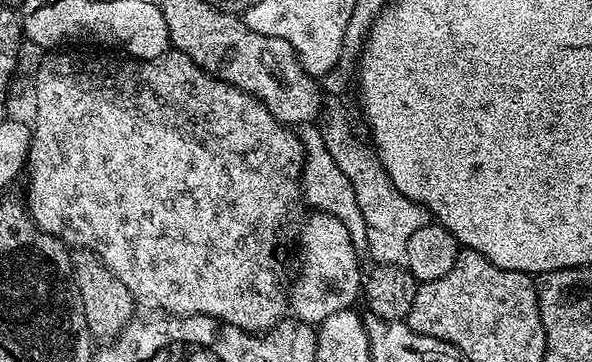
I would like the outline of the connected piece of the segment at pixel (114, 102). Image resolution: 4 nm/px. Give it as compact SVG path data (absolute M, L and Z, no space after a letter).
M52 50L52 51L49 51L49 52L48 52L48 53L47 53L47 55L45 55L45 56L48 56L48 57L46 57L46 58L45 58L45 60L44 60L44 61L42 61L42 62L41 62L41 64L40 64L40 65L38 65L38 66L37 66L37 68L36 68L36 120L35 120L35 119L34 119L34 127L33 127L33 129L32 129L32 145L31 145L31 146L30 146L30 154L29 154L29 155L28 155L28 167L27 167L27 169L26 169L26 180L27 180L27 176L28 176L28 200L27 200L27 199L26 199L26 207L27 207L27 210L28 210L28 214L29 214L29 216L31 216L31 218L32 218L32 220L33 220L33 221L34 221L34 223L36 223L36 224L37 224L37 225L38 225L38 226L39 226L39 228L41 228L41 230L42 230L42 231L43 231L43 232L45 232L45 233L46 233L46 234L50 234L50 235L51 235L51 236L56 236L56 237L58 237L58 238L59 238L59 240L60 240L60 241L61 241L61 242L62 242L62 243L63 243L63 244L67 244L67 245L68 245L68 247L69 247L69 249L72 249L72 250L75 250L75 249L78 249L78 248L85 248L85 250L86 250L86 251L87 251L87 252L92 252L92 253L93 253L93 254L94 254L94 255L96 255L96 256L97 256L97 257L98 257L98 259L100 259L100 261L101 261L101 262L103 262L103 264L104 264L104 265L105 265L105 266L106 266L106 267L108 267L108 269L109 269L109 270L110 270L110 271L111 271L111 272L112 272L112 273L113 273L113 274L114 274L114 275L115 275L115 276L117 276L117 278L118 278L118 279L119 279L119 280L120 280L120 281L121 281L121 282L122 282L122 286L126 286L126 290L130 290L130 291L131 291L131 292L132 292L132 294L133 294L133 297L135 297L135 299L136 299L136 300L137 300L137 301L140 301L140 300L145 300L145 302L146 302L146 303L148 303L148 304L152 304L152 305L148 305L148 306L155 306L155 307L156 307L156 308L157 308L157 309L159 309L159 311L162 311L162 312L170 312L170 313L172 313L172 315L174 315L174 316L213 316L213 318L215 318L215 320L218 320L218 321L220 321L220 323L221 323L221 324L232 324L232 325L234 325L234 327L235 327L235 328L241 328L241 330L242 330L242 331L244 331L244 332L250 332L250 333L253 333L253 334L263 334L263 333L265 333L265 332L267 332L267 331L268 331L268 329L270 329L270 328L274 328L274 327L276 327L276 325L277 325L277 324L279 324L279 323L280 323L280 321L281 321L281 320L283 320L283 319L285 319L285 316L286 316L286 313L287 313L287 312L288 312L288 311L289 311L289 308L290 308L290 296L289 296L289 293L288 293L288 292L287 292L287 291L286 291L286 280L285 280L285 284L284 284L284 264L283 264L283 262L282 262L282 261L280 261L280 239L282 239L282 238L283 238L283 236L284 236L284 227L286 227L286 226L287 226L287 224L288 224L288 219L290 219L290 218L291 218L291 216L292 216L292 215L294 215L294 214L295 214L295 212L296 212L296 203L298 203L298 202L299 202L299 204L300 204L300 203L301 203L301 200L302 200L302 195L301 195L301 180L302 180L302 178L303 178L303 164L304 164L304 148L303 148L303 142L301 142L301 141L300 141L300 138L299 138L299 135L297 135L297 133L296 133L296 132L295 132L295 131L293 131L293 129L292 129L292 128L291 128L291 127L289 127L289 125L286 125L286 124L284 124L284 123L283 123L283 122L282 122L282 121L280 121L280 120L276 120L276 119L275 119L275 118L274 118L274 114L270 114L270 110L269 110L269 109L268 109L268 107L267 107L267 106L265 106L265 105L264 105L264 104L263 104L263 102L262 102L262 101L260 101L260 100L255 100L255 98L254 98L254 97L252 97L252 96L251 96L251 95L250 95L250 94L246 94L246 93L245 93L245 92L243 92L243 91L242 91L242 90L238 90L238 89L237 89L237 88L235 88L235 86L234 86L234 85L233 85L233 84L227 84L227 82L225 82L225 81L224 81L224 80L219 80L219 78L217 78L217 77L216 77L216 76L212 76L212 75L210 75L210 73L208 73L208 72L203 72L203 70L201 70L201 68L199 68L199 66L197 66L197 65L196 65L196 64L195 64L195 63L194 63L194 62L193 62L193 61L192 61L192 60L191 60L191 58L189 58L189 57L188 57L188 56L187 56L187 55L186 55L186 54L182 54L182 53L181 53L181 52L177 52L177 51L175 51L175 50L169 50L169 51L167 51L167 52L163 52L163 53L162 53L162 55L161 55L161 56L159 56L159 57L158 57L158 58L154 58L154 59L153 59L153 60L133 60L133 59L131 59L131 58L119 58L119 59L120 59L120 60L115 60L115 58L114 58L114 57L112 57L112 56L115 56L115 55L112 55L112 54L104 54L104 55L108 55L108 56L83 56L83 54L82 54L82 53L80 53L80 52L76 52L76 51L80 51L80 50Z

